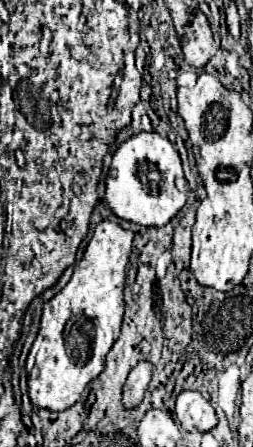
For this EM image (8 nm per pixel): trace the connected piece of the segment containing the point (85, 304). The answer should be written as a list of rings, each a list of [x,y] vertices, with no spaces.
[[[100,221],[66,287],[44,303],[40,331],[30,349],[30,361],[38,367],[38,373],[30,377],[28,374],[28,394],[36,407],[50,411],[68,409],[80,399],[84,387],[102,373],[106,353],[122,327],[122,289],[132,241],[132,231],[122,229],[114,221]]]

